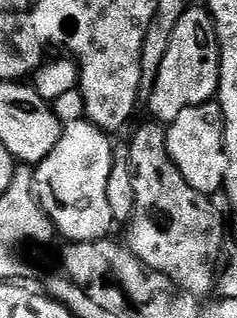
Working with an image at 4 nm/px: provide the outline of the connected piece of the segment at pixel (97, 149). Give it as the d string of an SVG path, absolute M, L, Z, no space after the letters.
M85 119L63 124L56 147L52 147L50 154L38 162L32 173L38 202L61 236L63 233L74 241L104 241L111 236L110 228L116 225L112 207L108 204L108 175L112 175L113 162L114 145L103 129L97 129Z

